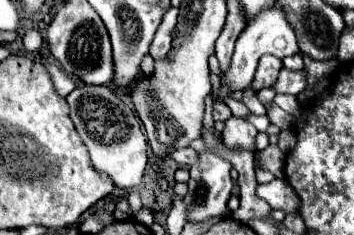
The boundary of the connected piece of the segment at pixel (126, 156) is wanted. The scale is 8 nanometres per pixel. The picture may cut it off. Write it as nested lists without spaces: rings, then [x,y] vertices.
[[[78,83],[78,87],[66,99],[70,105],[70,119],[88,147],[94,169],[112,177],[116,187],[138,187],[148,163],[148,143],[140,131],[136,113],[108,87]]]

